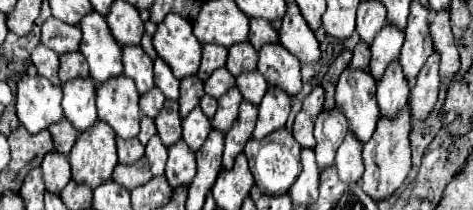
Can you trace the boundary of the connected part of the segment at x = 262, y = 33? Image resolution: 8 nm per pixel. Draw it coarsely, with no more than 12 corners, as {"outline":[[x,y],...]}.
{"outline":[[251,19],[249,41],[259,51],[279,33],[265,19]]}

